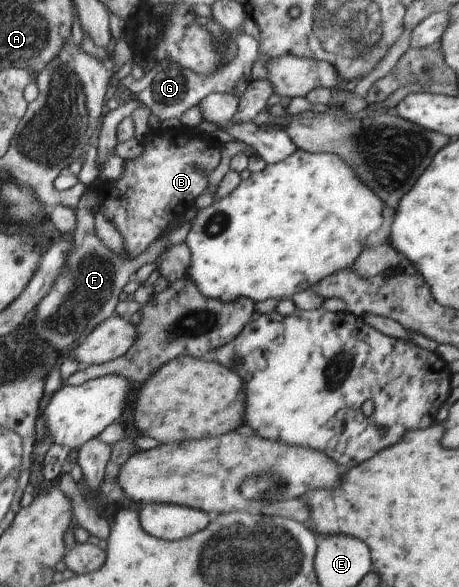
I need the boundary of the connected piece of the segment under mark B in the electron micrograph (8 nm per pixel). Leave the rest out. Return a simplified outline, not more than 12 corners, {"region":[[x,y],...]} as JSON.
{"region":[[151,130],[122,177],[95,185],[102,215],[140,256],[208,187],[220,144]]}

